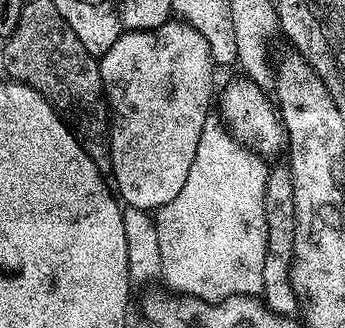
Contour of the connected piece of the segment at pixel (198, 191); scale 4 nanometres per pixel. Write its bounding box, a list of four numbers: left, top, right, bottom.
[155,138,269,302]

